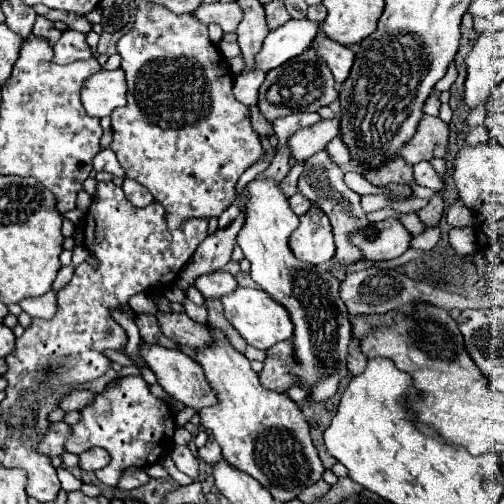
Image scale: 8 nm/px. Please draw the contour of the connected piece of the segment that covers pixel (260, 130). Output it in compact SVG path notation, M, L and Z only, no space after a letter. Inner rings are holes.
M257 105L249 106L250 118L253 129L259 136L274 134L273 126L260 113Z

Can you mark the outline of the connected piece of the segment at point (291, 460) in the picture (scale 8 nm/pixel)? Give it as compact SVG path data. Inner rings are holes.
M219 330L211 332L215 334L215 344L199 350L195 360L203 366L207 382L215 388L219 404L199 412L201 424L213 432L225 462L253 476L275 500L289 502L297 498L301 490L315 484L325 470L311 442L309 424L301 408L287 394L265 390L259 384L259 374L253 372L249 360L239 354Z

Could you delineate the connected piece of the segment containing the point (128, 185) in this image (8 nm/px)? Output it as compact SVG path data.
M125 180L123 182L123 192L125 192L125 196L127 196L127 200L131 202L131 204L135 204L137 208L143 208L143 206L147 206L147 204L151 204L153 202L153 196L151 196L151 192L147 192L147 188L143 188L139 182L135 182L135 180Z

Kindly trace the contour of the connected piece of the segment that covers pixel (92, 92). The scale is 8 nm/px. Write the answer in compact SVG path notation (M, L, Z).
M101 70L91 76L81 92L81 102L89 116L109 116L115 108L127 104L127 84L125 72L119 70Z

